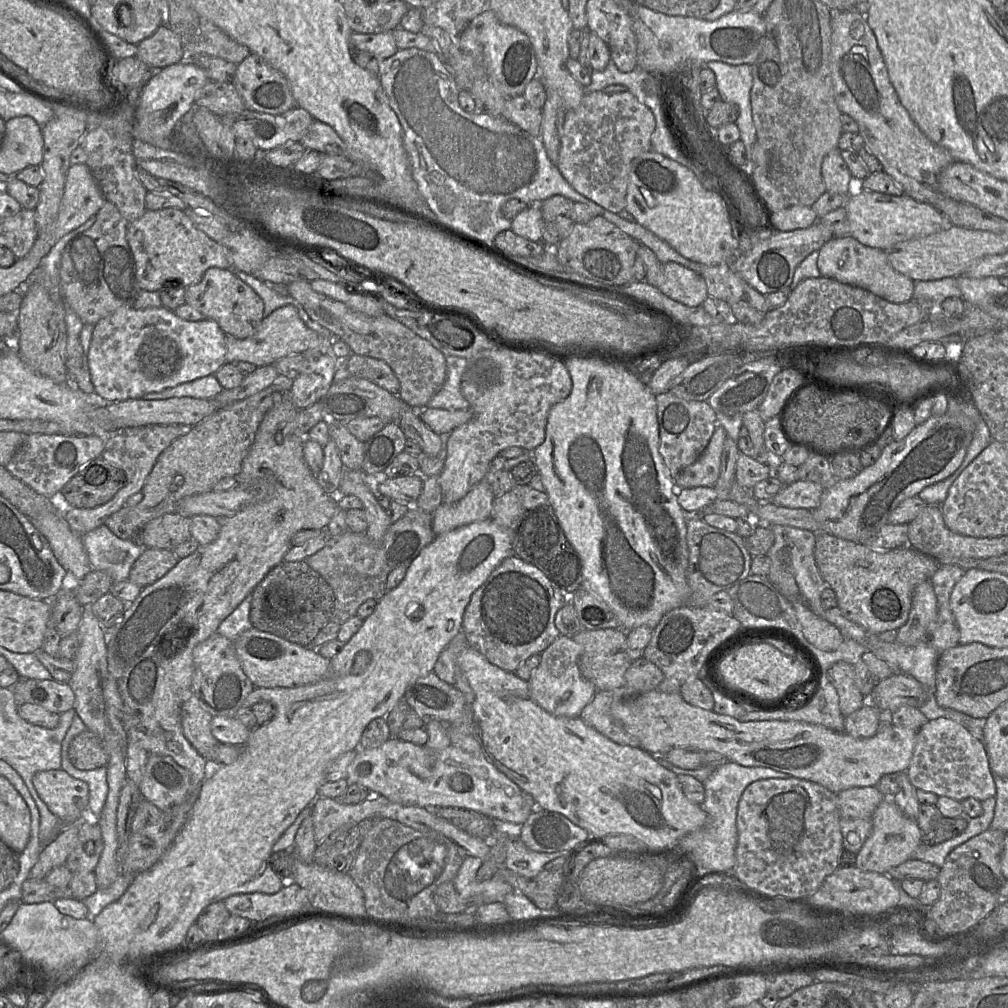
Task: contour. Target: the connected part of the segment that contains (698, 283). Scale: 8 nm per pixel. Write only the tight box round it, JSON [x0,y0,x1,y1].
[658,262,708,307]

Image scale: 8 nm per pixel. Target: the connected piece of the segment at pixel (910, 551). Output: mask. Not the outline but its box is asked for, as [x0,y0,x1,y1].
[814,533,941,634]

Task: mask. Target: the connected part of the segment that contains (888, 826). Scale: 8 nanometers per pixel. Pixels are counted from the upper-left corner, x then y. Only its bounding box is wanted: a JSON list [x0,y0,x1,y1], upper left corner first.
[855,798,923,874]

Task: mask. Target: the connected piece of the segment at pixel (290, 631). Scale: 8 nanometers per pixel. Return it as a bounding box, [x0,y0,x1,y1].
[250,561,335,647]

